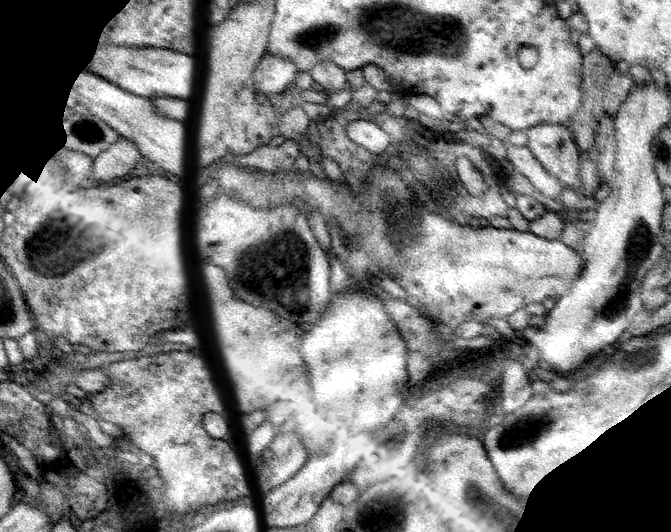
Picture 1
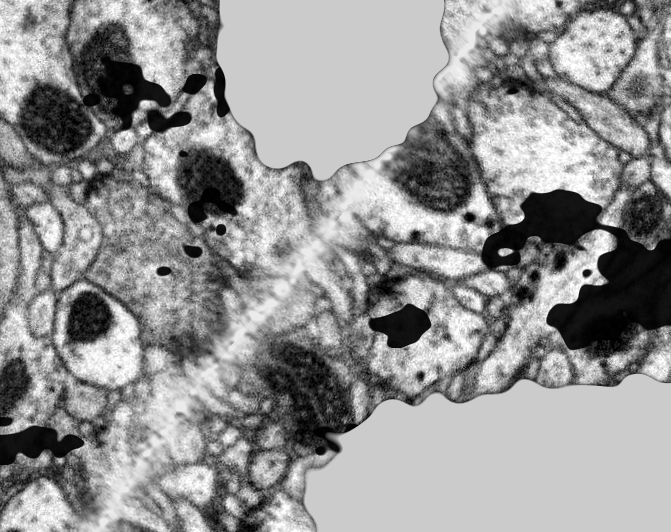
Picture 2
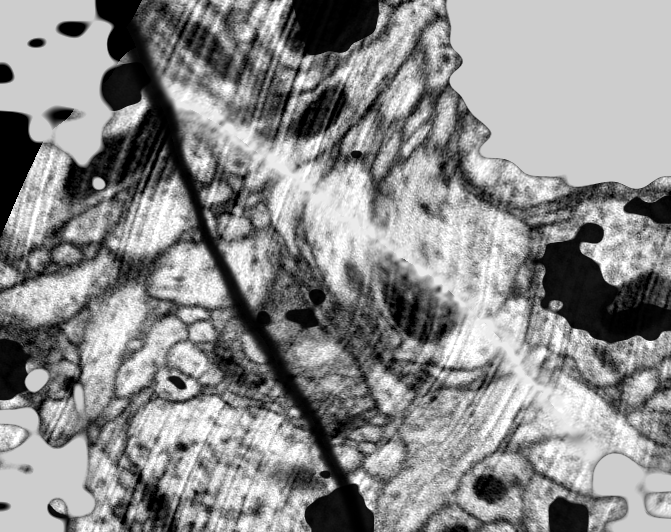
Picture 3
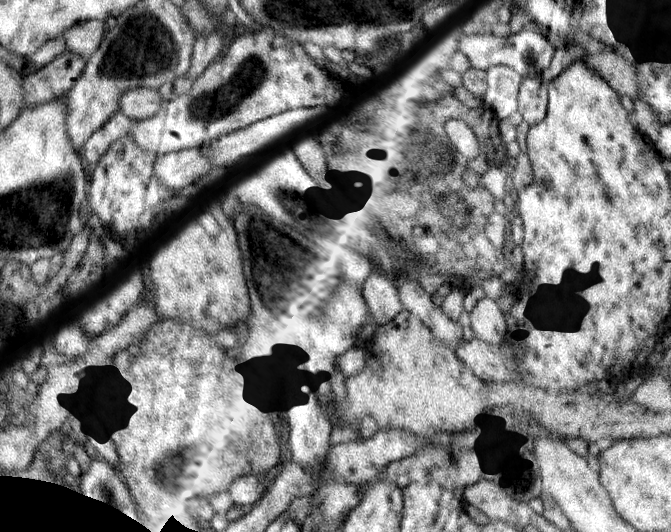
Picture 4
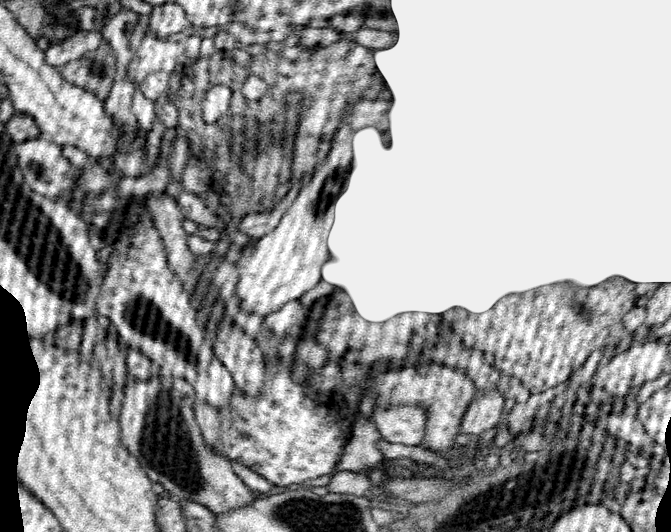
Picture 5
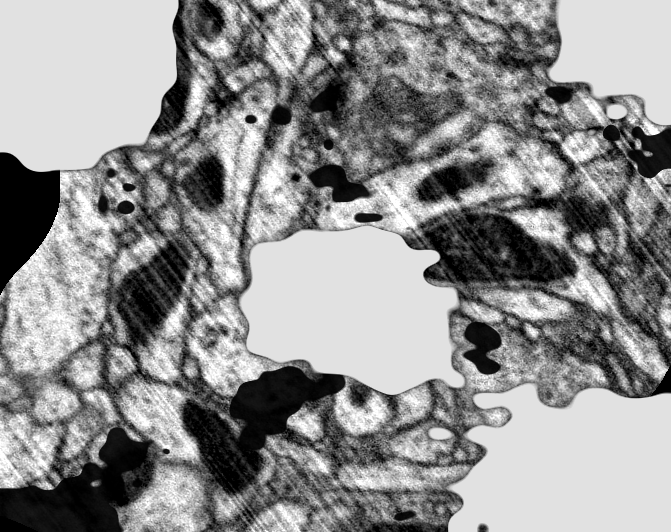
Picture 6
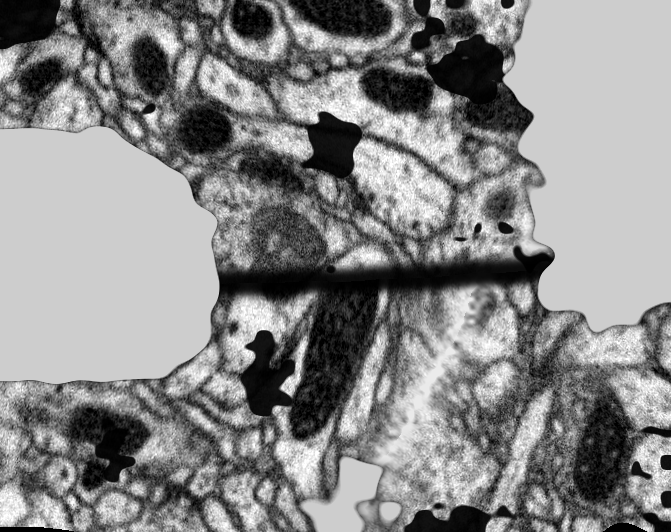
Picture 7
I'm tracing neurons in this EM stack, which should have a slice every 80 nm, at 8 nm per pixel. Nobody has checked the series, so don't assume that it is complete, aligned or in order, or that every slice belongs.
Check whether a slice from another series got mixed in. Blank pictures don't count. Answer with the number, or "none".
2

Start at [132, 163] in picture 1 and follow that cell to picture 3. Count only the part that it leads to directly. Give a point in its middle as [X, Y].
[634, 392]

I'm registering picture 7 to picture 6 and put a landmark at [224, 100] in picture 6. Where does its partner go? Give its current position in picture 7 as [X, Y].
[322, 70]

